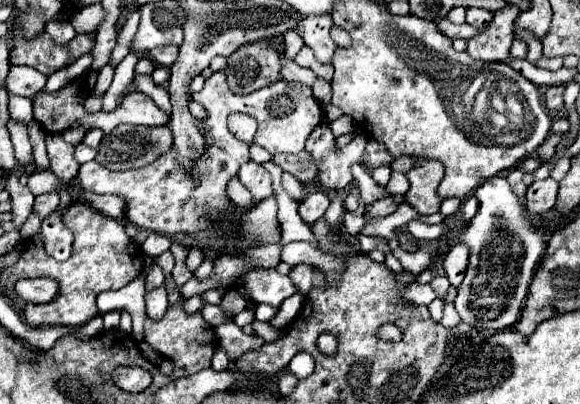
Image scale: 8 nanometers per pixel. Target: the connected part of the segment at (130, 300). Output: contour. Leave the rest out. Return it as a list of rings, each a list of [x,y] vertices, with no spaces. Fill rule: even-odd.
[[[140,273],[136,279],[132,279],[126,287],[122,287],[118,291],[100,293],[98,295],[98,309],[100,309],[100,313],[126,309],[132,315],[132,334],[142,337],[144,335],[144,319],[146,319],[144,295],[146,295],[144,275]]]

